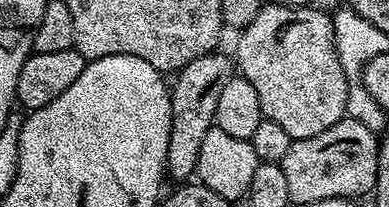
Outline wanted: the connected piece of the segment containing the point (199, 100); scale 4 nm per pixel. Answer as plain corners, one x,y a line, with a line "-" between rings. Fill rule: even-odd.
214,51
203,55
199,59
191,59
187,67
183,67
176,74
172,82
169,98
171,99
171,139
167,143
167,159
165,167
170,178
174,177
174,182
185,183
196,174
197,160
199,159
199,147
203,144
203,138
207,131
214,128
213,116
215,115
215,106
219,103
219,91
223,91
223,83
227,83
235,76
235,65
232,60
229,61
221,54
221,51

